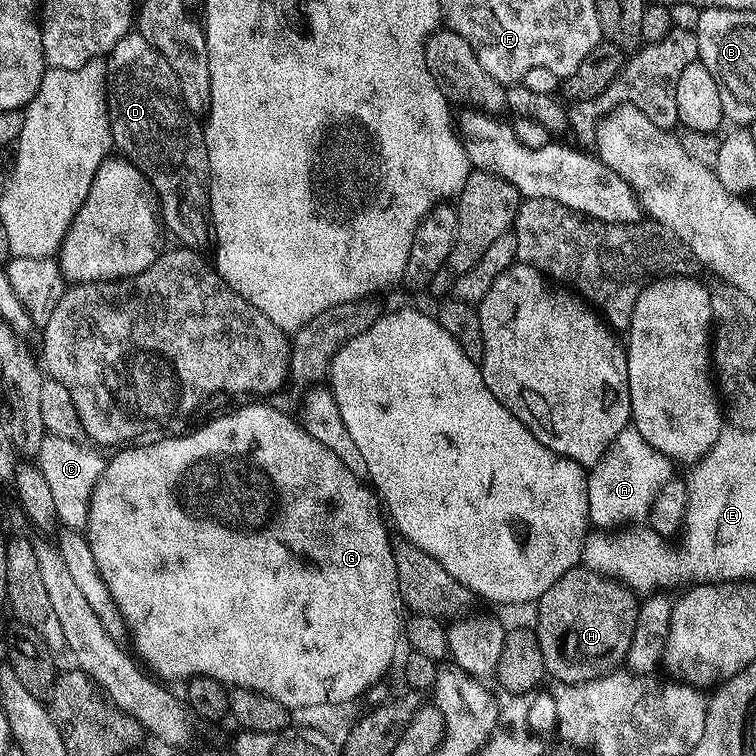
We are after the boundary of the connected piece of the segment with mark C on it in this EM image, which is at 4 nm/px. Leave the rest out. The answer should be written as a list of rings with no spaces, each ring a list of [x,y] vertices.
[[[45,435],[40,444],[38,463],[54,498],[54,510],[59,523],[68,530],[84,530],[88,527],[88,503],[94,486],[102,474],[106,463],[95,447],[87,443],[79,444],[79,439],[71,436]]]

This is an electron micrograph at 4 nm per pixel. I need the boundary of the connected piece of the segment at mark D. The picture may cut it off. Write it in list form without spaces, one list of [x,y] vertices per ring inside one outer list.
[[[128,31],[118,43],[114,45],[112,51],[106,57],[107,65],[107,101],[108,101],[108,121],[110,122],[110,130],[112,131],[112,143],[115,151],[119,153],[125,160],[129,160],[131,164],[148,180],[148,184],[155,192],[160,210],[160,218],[165,229],[168,228],[172,232],[176,232],[180,228],[180,216],[184,219],[184,224],[190,231],[196,232],[200,228],[200,223],[205,223],[206,209],[208,207],[208,151],[206,150],[206,142],[204,141],[204,129],[201,121],[193,113],[189,112],[188,107],[182,102],[180,91],[178,90],[178,78],[174,78],[174,70],[170,70],[170,62],[166,62],[166,58],[162,54],[158,54],[158,50],[154,50],[154,46],[150,46],[150,42],[146,42],[146,38],[140,36],[139,31]]]

